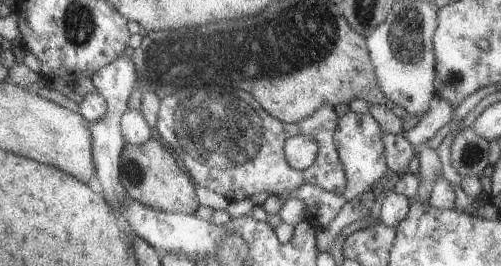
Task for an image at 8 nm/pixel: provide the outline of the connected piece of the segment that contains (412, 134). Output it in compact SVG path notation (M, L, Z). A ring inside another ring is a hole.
M433 98L431 100L426 113L417 119L416 123L406 131L403 131L401 136L411 145L414 149L425 147L434 133L437 132L440 126L443 126L447 121L452 118L453 106L447 101Z

